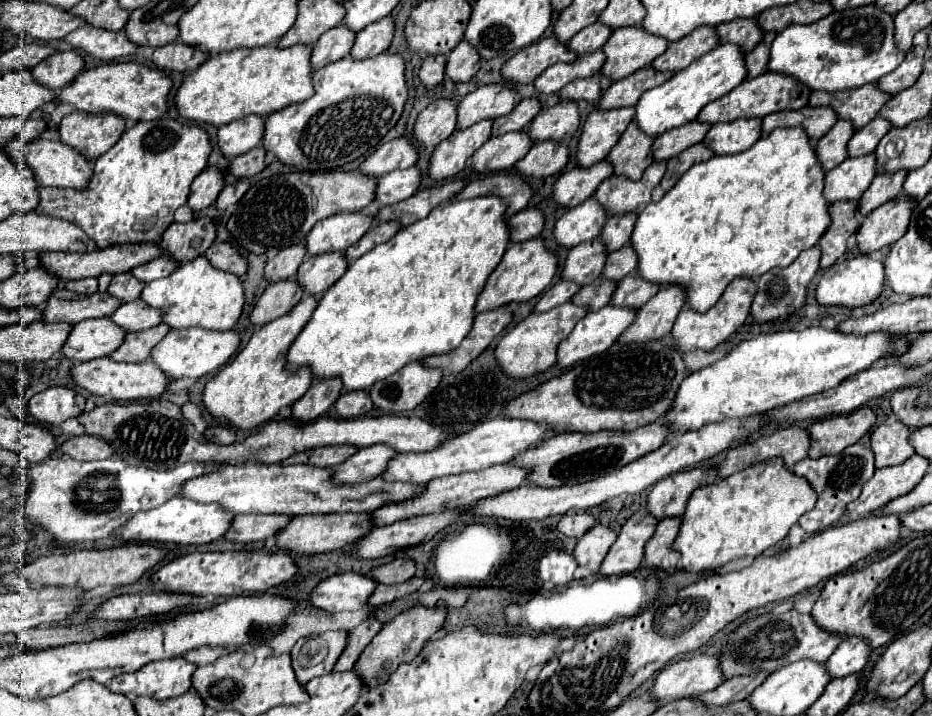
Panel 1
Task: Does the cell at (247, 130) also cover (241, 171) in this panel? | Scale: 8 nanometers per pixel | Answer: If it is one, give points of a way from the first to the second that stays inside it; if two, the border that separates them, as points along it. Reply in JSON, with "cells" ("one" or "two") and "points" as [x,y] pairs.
{"cells":"two","points":[[230,159],[235,159],[237,156],[243,155],[245,154],[245,152],[249,152],[251,148],[255,148],[255,146],[262,144]]}

